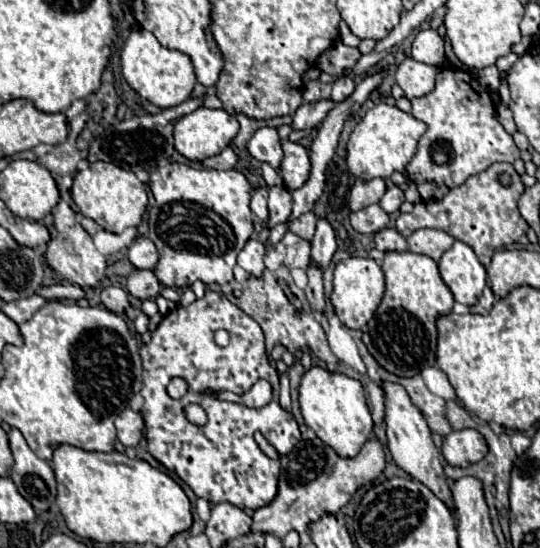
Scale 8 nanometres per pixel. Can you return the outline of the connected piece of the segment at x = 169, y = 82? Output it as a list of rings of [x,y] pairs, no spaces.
[[[133,29],[123,51],[121,51],[121,67],[123,67],[123,75],[127,79],[127,83],[149,103],[157,105],[159,109],[169,109],[175,107],[179,103],[183,103],[195,83],[195,71],[193,71],[193,63],[191,59],[175,49],[167,49],[163,47],[153,33],[145,31],[145,29]]]

